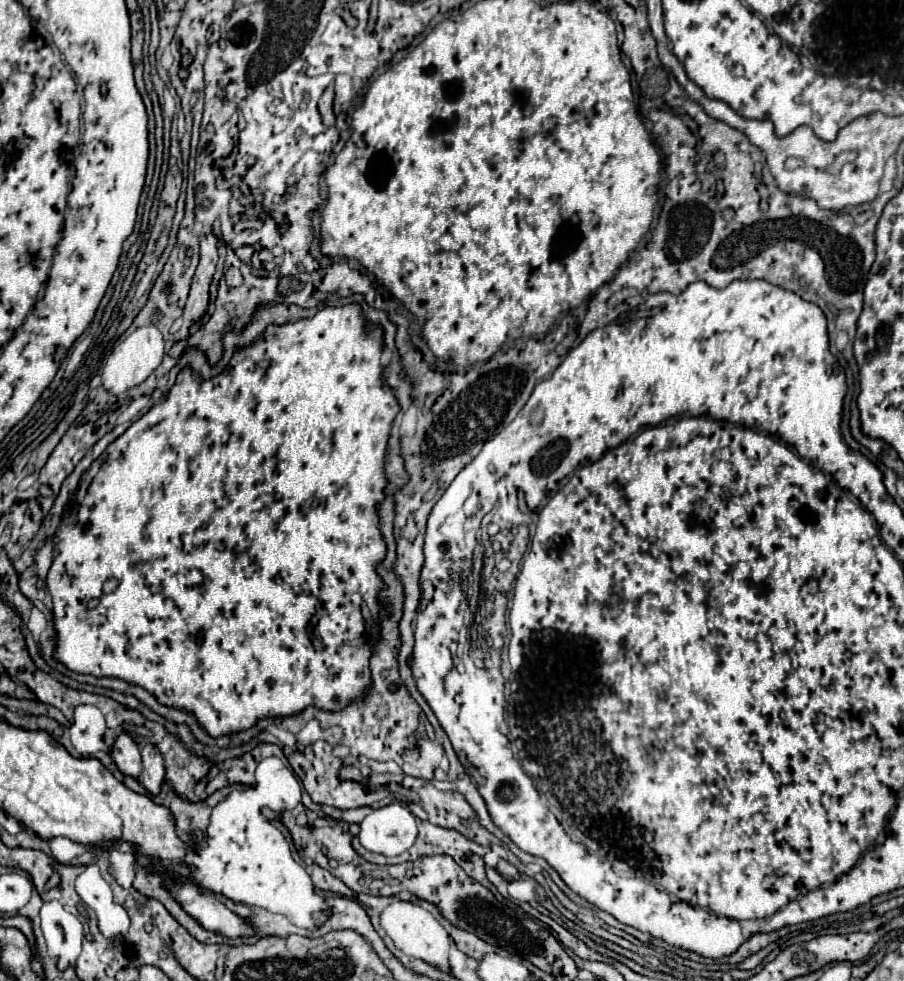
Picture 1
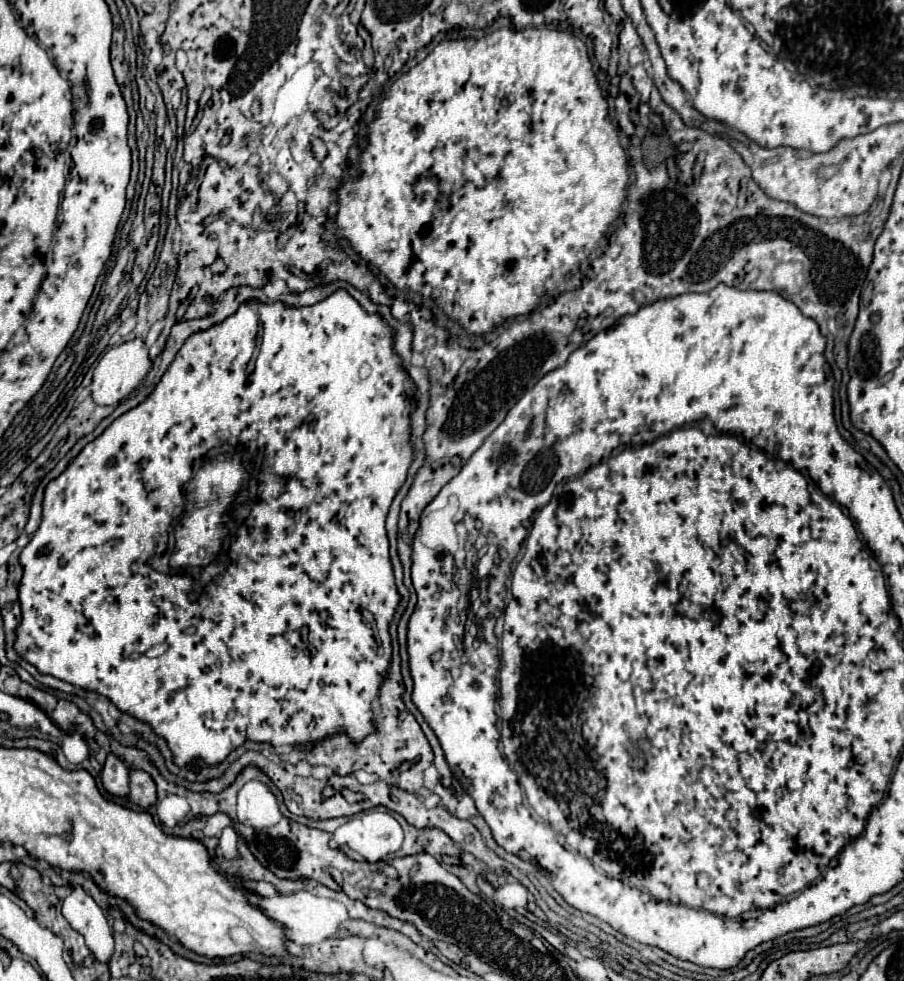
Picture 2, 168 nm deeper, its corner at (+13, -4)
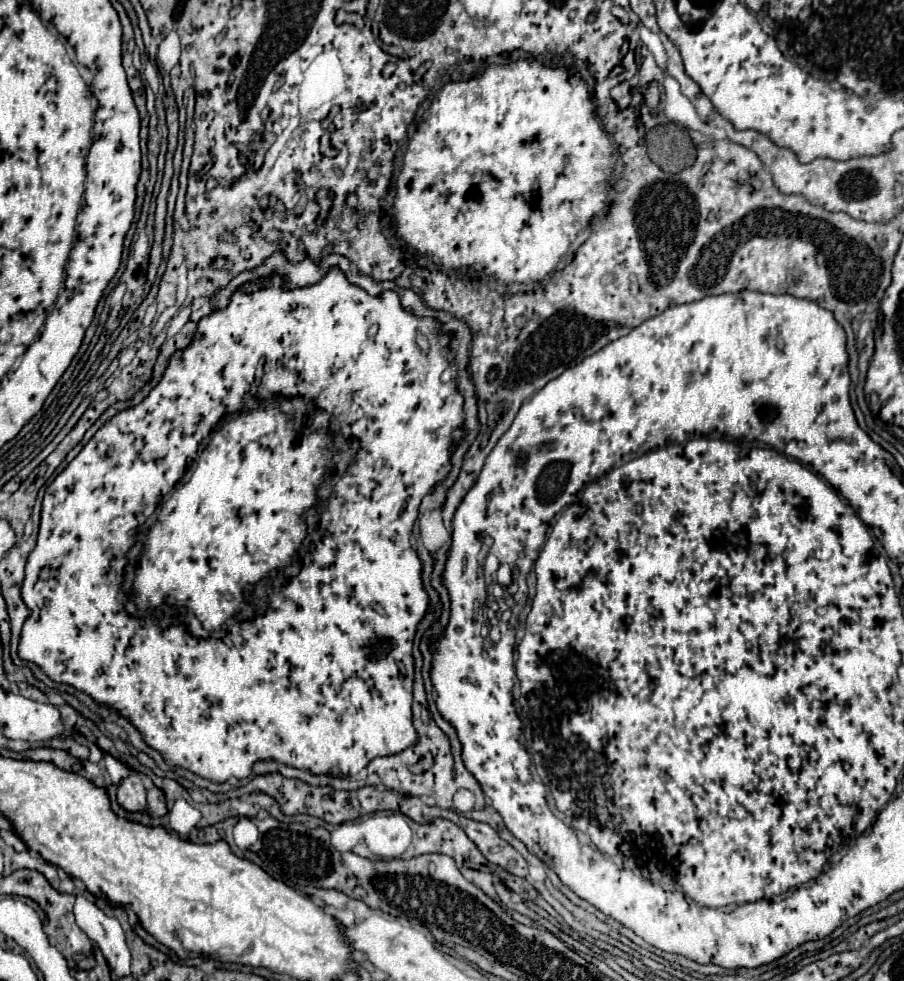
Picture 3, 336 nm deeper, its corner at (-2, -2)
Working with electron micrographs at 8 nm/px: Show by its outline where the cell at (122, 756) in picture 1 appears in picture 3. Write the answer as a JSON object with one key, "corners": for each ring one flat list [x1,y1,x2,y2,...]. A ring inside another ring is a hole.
{"corners":[[138,774,128,776,118,786,118,804,126,812,142,812,146,808,146,788]]}

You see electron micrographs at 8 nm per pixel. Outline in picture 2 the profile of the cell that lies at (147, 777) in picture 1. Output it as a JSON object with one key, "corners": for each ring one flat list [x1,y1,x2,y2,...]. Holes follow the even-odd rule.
{"corners":[[131,770,131,792,129,798,141,808,149,808,157,802,157,784,145,770]]}

